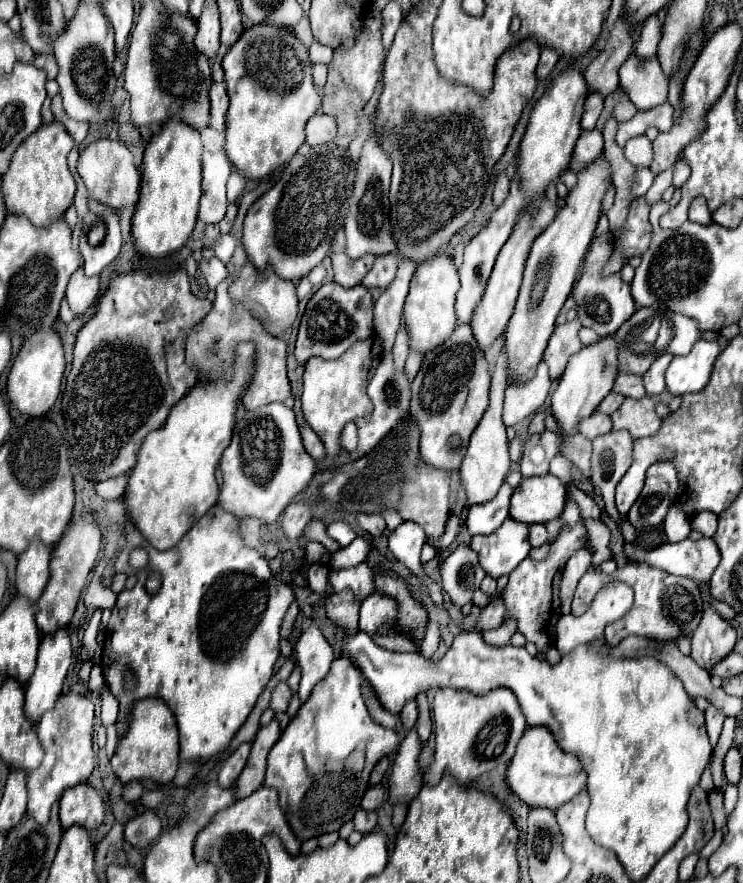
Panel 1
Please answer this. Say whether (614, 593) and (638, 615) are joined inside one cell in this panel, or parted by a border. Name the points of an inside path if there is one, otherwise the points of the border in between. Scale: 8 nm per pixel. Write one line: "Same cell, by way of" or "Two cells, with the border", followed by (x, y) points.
Two cells, with the border (590, 607), (595, 596), (610, 583), (625, 583), (633, 588), (634, 602), (631, 609), (625, 616), (608, 625)

